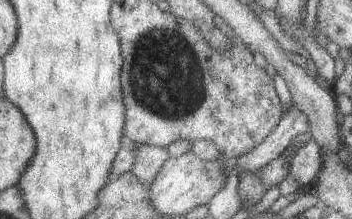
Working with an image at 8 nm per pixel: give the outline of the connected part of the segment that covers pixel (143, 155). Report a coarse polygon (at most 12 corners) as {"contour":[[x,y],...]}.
{"contour":[[134,145],[133,172],[152,186],[172,157],[167,147]]}

